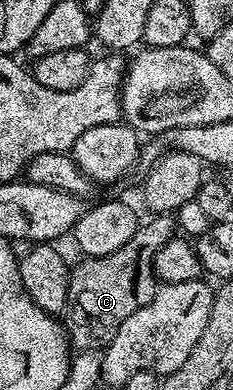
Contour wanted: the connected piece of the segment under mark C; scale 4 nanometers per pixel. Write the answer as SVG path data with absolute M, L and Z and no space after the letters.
M153 214L150 222L142 221L137 227L135 236L123 244L123 248L118 248L111 252L111 256L99 256L98 258L85 258L78 266L74 265L69 271L69 300L67 303L67 314L73 317L73 330L68 331L69 341L77 350L96 350L109 345L113 338L113 333L127 320L127 316L132 316L143 308L143 304L151 304L155 292L159 289L159 283L153 271L153 261L155 252L167 244L175 236L175 218L170 214Z

